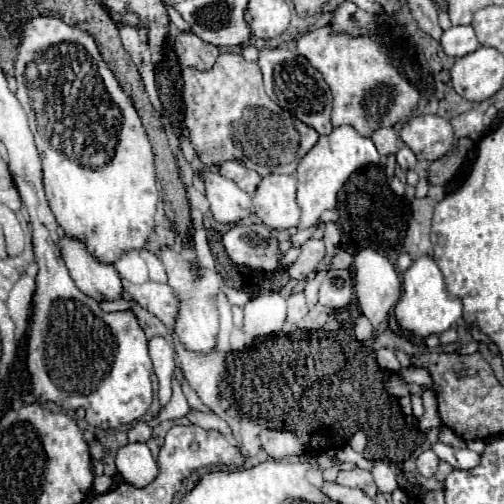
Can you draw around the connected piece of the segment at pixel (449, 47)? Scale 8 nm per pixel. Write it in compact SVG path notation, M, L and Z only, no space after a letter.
M460 25L460 27L450 27L448 31L444 31L440 37L440 45L446 55L462 57L476 51L480 43L470 25Z

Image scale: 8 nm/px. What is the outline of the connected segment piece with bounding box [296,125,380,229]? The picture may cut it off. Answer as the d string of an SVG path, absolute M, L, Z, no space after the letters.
M350 125L336 127L336 129L332 129L330 135L322 135L318 139L318 143L310 149L310 155L306 155L306 159L302 159L302 163L298 165L298 171L296 171L296 177L298 177L298 205L302 209L298 229L306 229L310 225L316 225L320 215L326 209L336 207L336 195L342 189L344 181L356 169L360 169L362 165L378 163L378 161L380 161L380 155L376 151L372 139L360 135Z

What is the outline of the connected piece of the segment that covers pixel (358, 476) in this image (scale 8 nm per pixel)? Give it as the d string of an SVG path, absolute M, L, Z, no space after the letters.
M352 469L352 471L340 471L338 483L348 487L360 487L368 497L374 497L378 493L378 487L370 475L370 471L364 469Z

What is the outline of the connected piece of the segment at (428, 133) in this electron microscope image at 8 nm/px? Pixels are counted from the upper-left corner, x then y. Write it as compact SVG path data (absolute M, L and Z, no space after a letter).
M414 115L402 125L400 139L412 149L418 161L434 161L454 145L454 129L448 119L438 115Z

